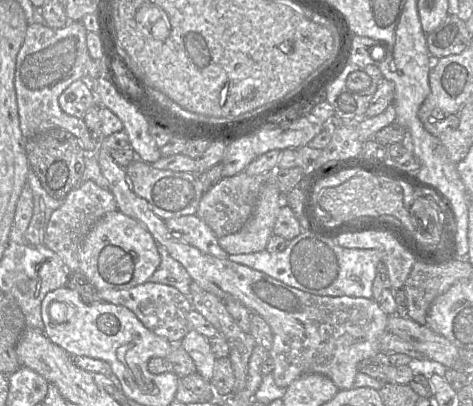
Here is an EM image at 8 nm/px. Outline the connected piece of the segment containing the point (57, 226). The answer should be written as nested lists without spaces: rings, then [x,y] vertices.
[[[92,180],[83,182],[68,193],[63,204],[50,216],[45,233],[45,246],[63,261],[68,272],[79,271],[79,249],[83,240],[106,213],[118,210],[114,195],[108,188],[98,186]]]

